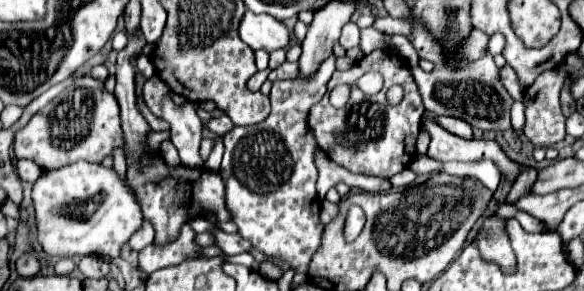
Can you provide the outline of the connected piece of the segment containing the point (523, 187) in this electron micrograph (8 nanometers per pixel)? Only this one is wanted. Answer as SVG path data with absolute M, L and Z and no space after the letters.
M528 167L524 170L509 192L506 203L514 204L520 198L530 194L531 187L537 179L537 174L537 170L533 167Z

